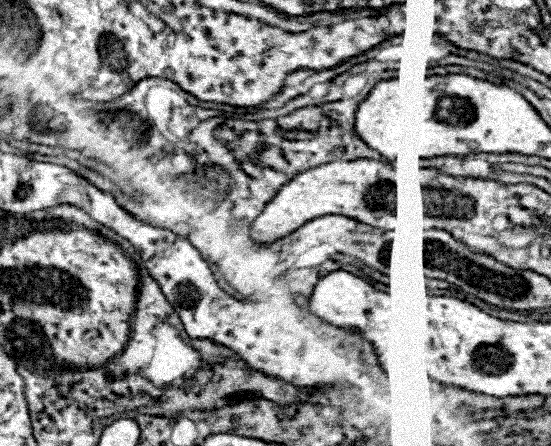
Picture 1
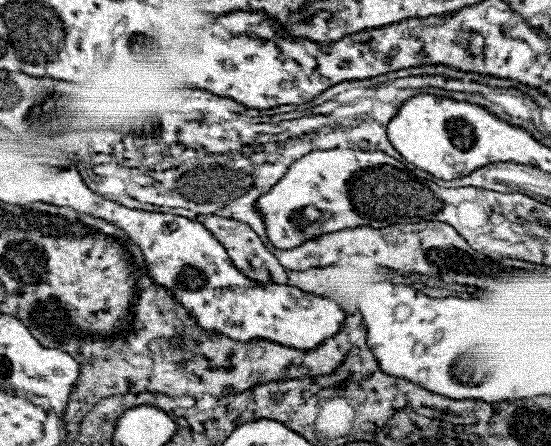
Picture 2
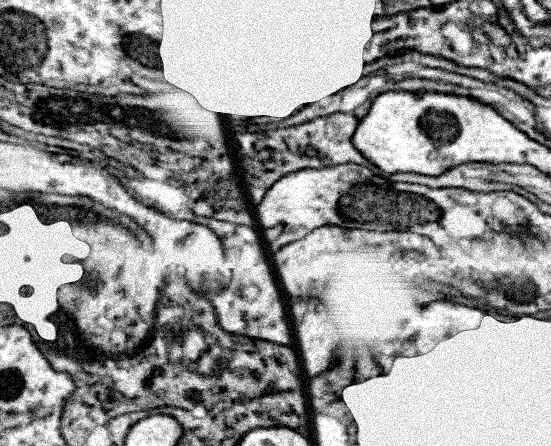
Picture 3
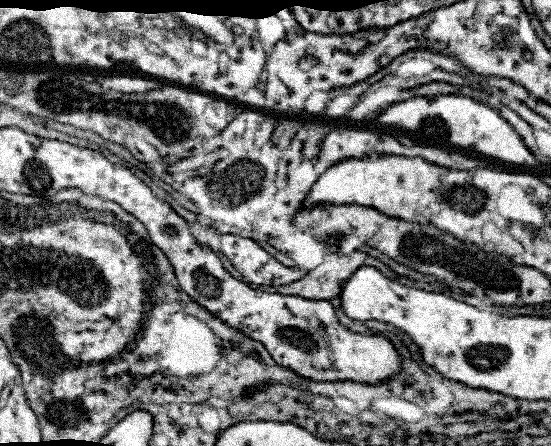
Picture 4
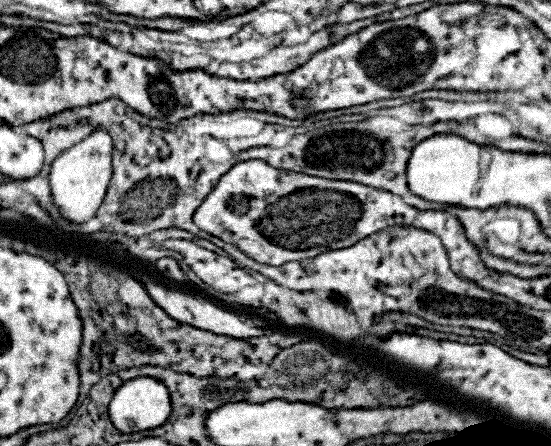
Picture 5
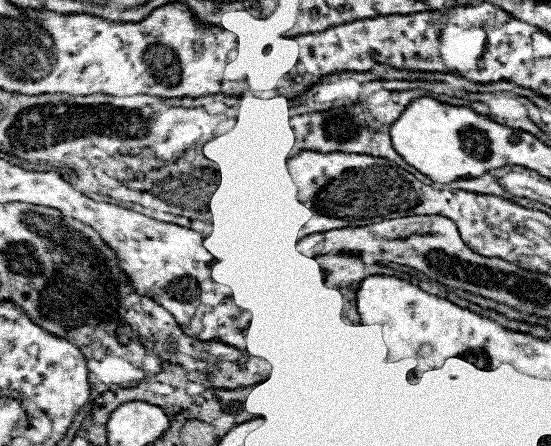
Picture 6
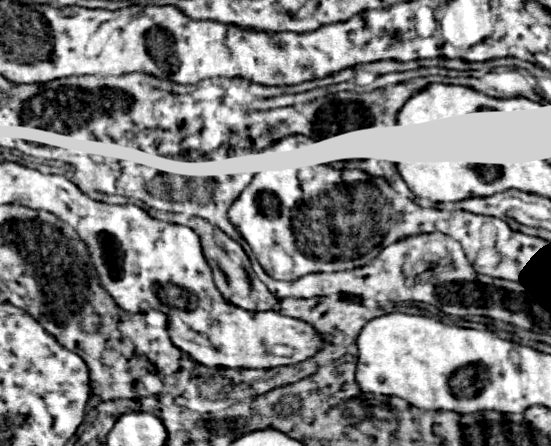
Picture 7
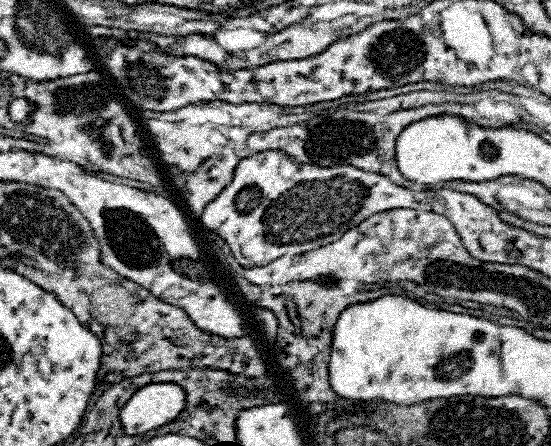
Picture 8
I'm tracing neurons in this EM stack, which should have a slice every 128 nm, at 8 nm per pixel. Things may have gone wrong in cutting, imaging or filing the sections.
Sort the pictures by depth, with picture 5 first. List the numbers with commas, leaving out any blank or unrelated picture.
5, 8, 7, 6, 2, 3, 1, 4

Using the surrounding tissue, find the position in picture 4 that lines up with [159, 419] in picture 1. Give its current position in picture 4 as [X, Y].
[182, 405]

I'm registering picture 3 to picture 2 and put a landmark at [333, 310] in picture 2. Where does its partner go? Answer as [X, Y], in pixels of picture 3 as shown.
[318, 312]

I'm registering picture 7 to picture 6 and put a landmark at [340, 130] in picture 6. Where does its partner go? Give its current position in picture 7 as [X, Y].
[337, 122]

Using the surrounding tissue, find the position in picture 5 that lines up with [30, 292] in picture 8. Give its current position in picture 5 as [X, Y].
[28, 272]

